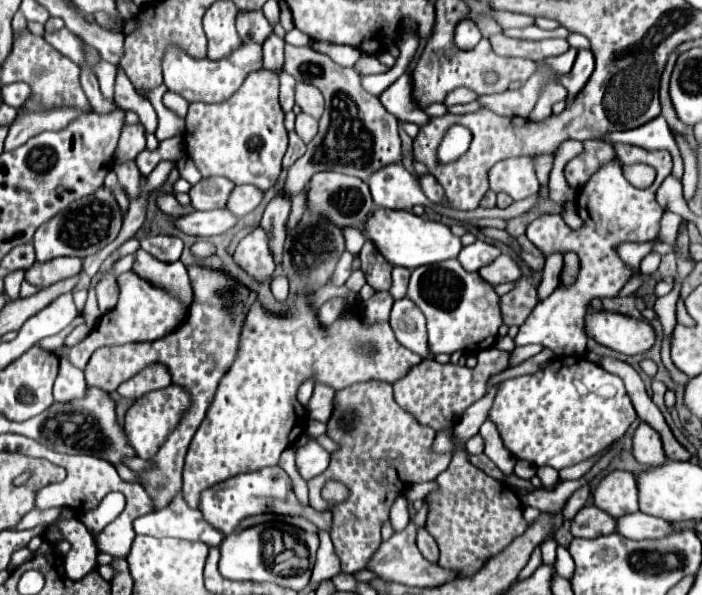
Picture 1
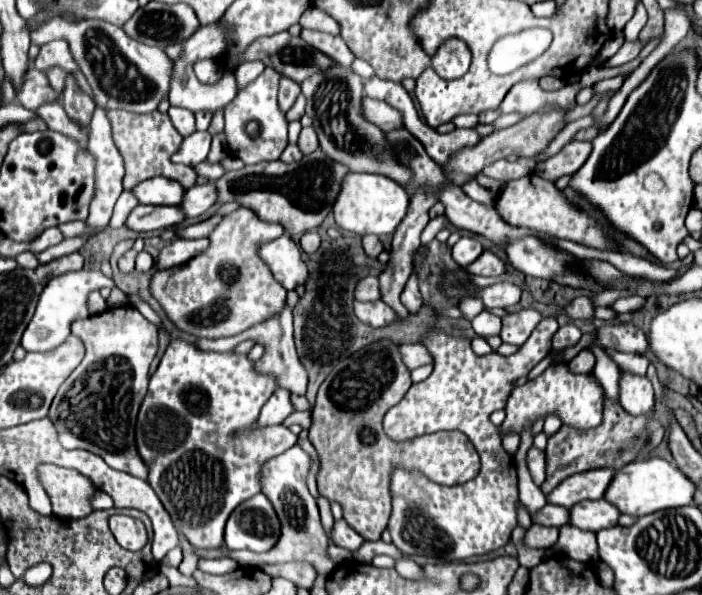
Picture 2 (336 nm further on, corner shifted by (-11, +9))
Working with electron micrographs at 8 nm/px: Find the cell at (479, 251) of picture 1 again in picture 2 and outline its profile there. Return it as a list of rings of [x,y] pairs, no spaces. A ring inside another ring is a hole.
[[[462,236],[454,246],[452,246],[452,256],[458,262],[458,266],[468,266],[472,264],[480,254],[484,252],[482,244],[472,238],[472,236]]]

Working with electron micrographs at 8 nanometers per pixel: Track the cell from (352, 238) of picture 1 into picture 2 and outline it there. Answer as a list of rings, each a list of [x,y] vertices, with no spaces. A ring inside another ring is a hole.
[[[238,208],[210,234],[210,248],[186,264],[152,276],[152,294],[168,318],[184,332],[200,338],[234,336],[272,318],[286,300],[286,290],[256,256],[256,246],[284,234],[282,224],[258,218],[254,210]]]

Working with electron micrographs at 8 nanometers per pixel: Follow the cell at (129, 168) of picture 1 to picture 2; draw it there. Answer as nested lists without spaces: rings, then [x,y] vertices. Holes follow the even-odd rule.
[[[80,220],[80,222],[68,222],[60,226],[60,230],[64,232],[66,238],[74,238],[74,236],[82,236],[82,234],[88,234],[90,232],[90,226],[88,222]]]

